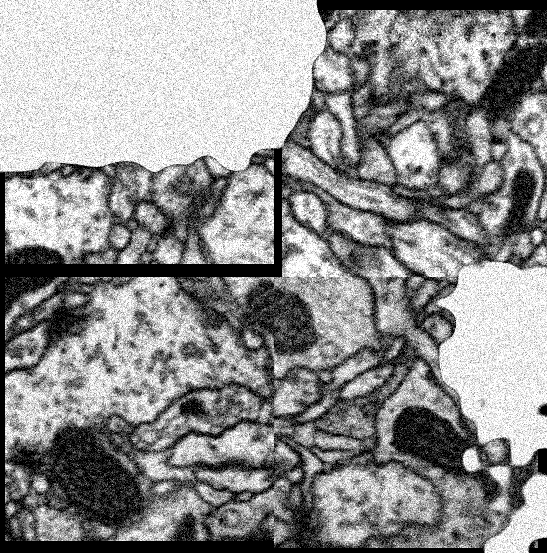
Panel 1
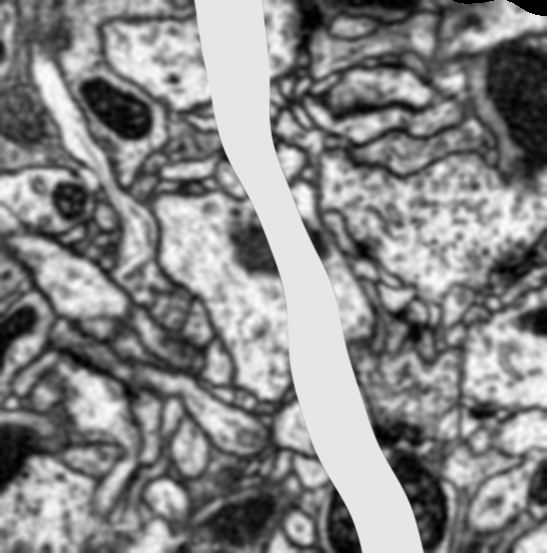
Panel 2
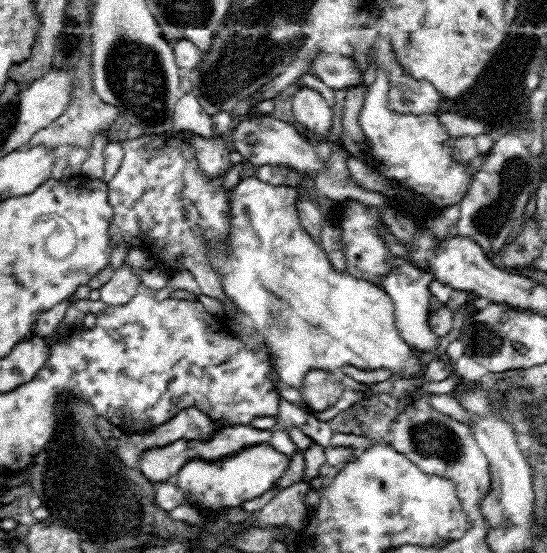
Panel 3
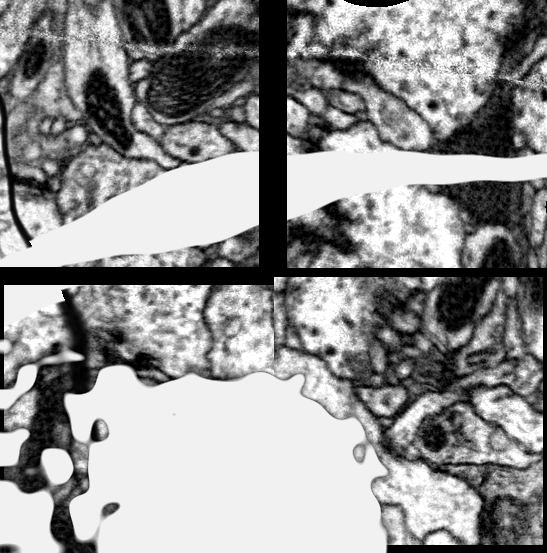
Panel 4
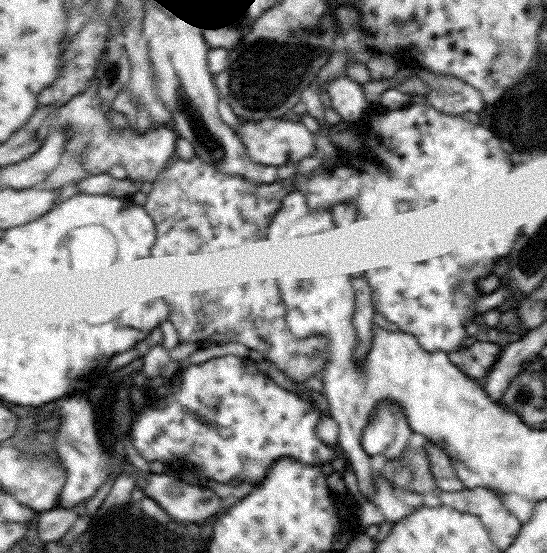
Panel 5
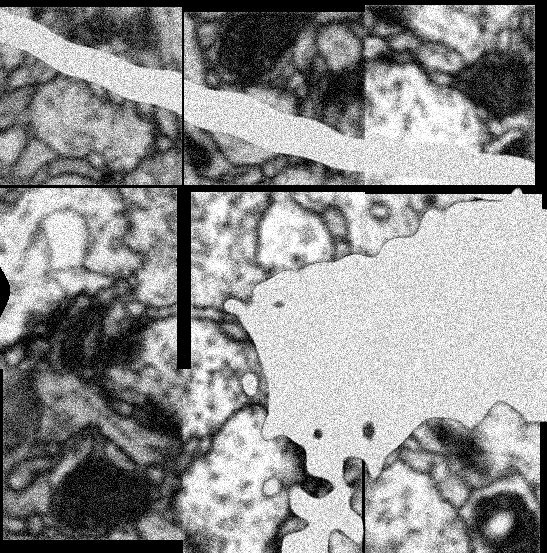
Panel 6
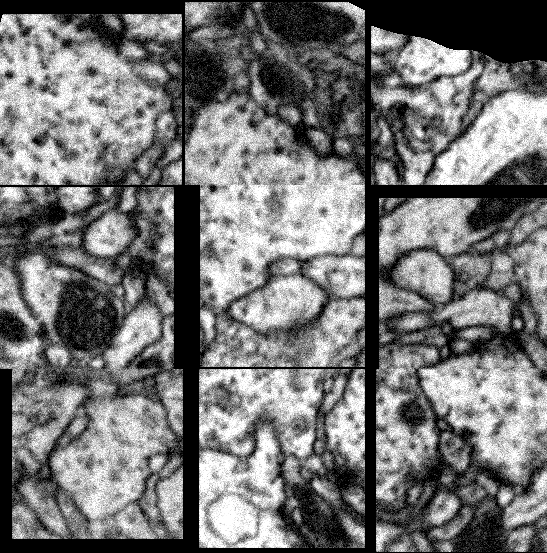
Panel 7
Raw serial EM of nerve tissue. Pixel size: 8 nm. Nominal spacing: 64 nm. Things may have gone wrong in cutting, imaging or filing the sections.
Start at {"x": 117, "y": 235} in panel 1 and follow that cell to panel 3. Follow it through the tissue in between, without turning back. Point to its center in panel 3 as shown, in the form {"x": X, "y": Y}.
{"x": 119, "y": 255}

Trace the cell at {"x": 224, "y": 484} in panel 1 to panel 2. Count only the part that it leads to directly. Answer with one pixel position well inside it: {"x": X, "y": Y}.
{"x": 381, "y": 84}

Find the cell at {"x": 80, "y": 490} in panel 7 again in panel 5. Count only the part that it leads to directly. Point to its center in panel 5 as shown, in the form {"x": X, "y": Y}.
{"x": 145, "y": 158}

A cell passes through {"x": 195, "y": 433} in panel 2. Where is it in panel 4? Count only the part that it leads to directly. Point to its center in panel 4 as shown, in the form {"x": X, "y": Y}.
{"x": 291, "y": 118}

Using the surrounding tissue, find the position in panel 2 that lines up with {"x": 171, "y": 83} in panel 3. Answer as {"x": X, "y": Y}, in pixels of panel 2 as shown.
{"x": 324, "y": 508}

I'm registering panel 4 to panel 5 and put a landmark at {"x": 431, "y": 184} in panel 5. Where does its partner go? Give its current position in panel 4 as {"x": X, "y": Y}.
{"x": 378, "y": 251}

